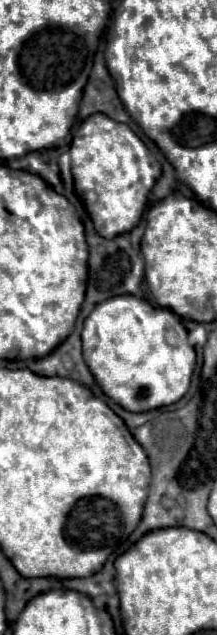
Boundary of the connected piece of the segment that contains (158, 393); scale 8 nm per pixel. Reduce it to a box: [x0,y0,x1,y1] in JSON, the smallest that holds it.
[83,295,195,411]

